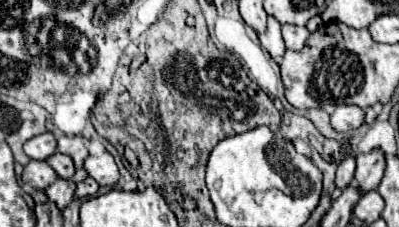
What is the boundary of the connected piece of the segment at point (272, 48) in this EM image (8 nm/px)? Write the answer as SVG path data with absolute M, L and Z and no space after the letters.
M268 17L268 29L266 29L266 33L260 35L260 43L272 55L272 59L276 63L282 61L286 47L284 47L284 39L280 33L280 23L274 21L274 17Z

